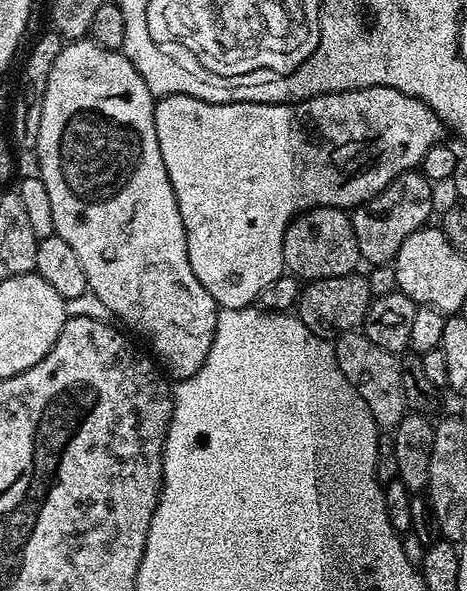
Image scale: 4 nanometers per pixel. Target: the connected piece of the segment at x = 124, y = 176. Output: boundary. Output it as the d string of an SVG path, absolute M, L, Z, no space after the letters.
M85 37L65 42L61 46L58 58L54 60L54 69L50 69L50 81L46 81L46 93L42 101L42 117L38 125L34 154L40 162L38 174L46 185L46 194L50 197L50 209L54 212L55 234L73 247L78 261L82 261L82 270L86 273L89 292L95 295L98 301L102 301L102 305L106 305L109 316L117 315L125 323L123 326L129 332L137 331L168 362L173 380L188 379L194 373L198 373L198 369L202 369L206 361L206 353L210 353L210 345L214 341L216 332L218 308L210 293L202 289L198 277L194 277L194 269L190 269L182 213L178 213L178 201L174 197L174 189L170 185L166 165L162 161L162 149L158 149L158 133L154 129L154 109L156 108L154 97L150 89L146 89L146 81L142 81L138 69L134 69L133 60L129 59L123 50L111 51L110 48L103 47L100 43L91 43L90 40L91 38Z

